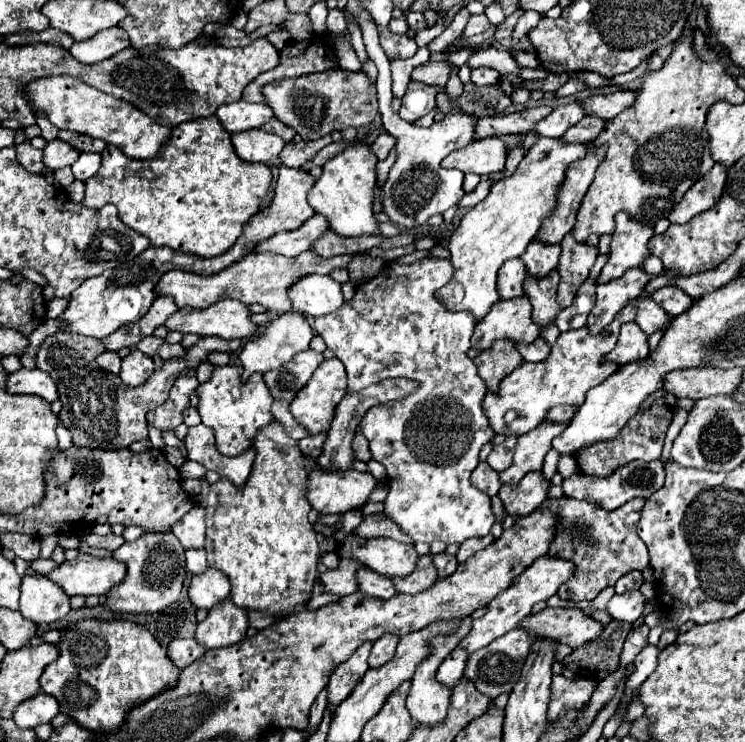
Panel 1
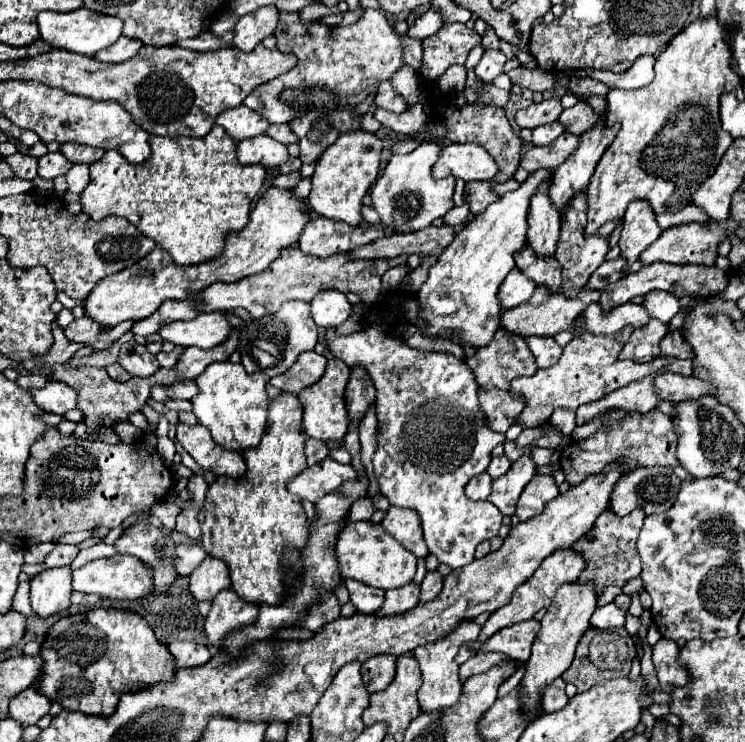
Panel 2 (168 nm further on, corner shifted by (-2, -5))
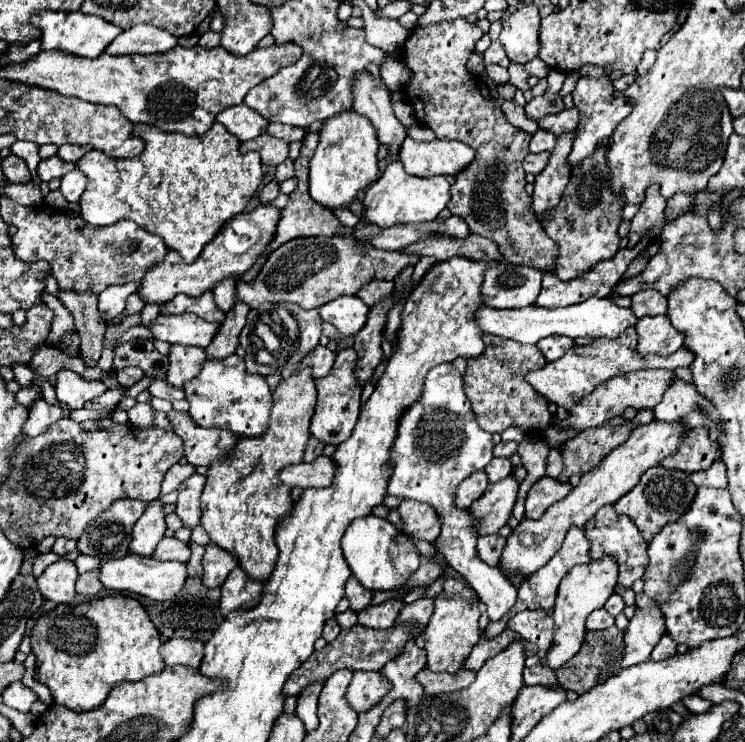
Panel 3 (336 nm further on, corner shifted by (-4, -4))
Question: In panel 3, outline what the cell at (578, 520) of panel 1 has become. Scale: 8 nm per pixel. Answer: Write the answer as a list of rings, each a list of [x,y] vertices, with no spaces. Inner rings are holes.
[[[602,507],[586,525],[586,535],[592,545],[592,559],[600,559],[604,555],[612,555],[618,561],[620,575],[618,575],[618,585],[632,587],[636,579],[642,579],[644,569],[648,567],[648,545],[642,539],[642,533],[636,529],[636,525],[614,511],[614,507]]]

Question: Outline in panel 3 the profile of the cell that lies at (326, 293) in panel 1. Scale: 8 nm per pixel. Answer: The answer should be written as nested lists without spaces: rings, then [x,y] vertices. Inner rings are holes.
[[[338,297],[328,305],[320,307],[322,321],[332,323],[342,335],[356,335],[366,323],[370,307],[358,297]]]

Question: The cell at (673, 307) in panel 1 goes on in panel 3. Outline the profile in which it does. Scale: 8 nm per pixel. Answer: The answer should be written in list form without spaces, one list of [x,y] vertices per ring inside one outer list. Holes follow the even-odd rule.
[[[640,291],[634,293],[632,297],[632,311],[636,317],[646,317],[646,315],[666,315],[666,297],[658,291]]]

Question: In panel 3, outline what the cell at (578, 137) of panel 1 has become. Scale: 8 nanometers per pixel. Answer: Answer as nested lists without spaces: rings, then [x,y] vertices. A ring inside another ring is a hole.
[[[530,153],[530,155],[526,155],[526,159],[524,159],[522,167],[524,167],[524,171],[526,171],[526,173],[538,175],[538,173],[546,167],[548,157],[550,157],[550,153],[538,153],[538,155],[532,155],[532,153]]]

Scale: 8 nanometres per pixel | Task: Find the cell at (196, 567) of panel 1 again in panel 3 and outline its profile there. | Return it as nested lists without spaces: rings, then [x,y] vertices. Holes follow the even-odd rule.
[[[164,537],[160,541],[160,545],[156,547],[156,551],[154,551],[152,557],[158,557],[160,561],[188,563],[188,559],[190,559],[190,547],[188,547],[188,543],[178,541],[176,537]]]

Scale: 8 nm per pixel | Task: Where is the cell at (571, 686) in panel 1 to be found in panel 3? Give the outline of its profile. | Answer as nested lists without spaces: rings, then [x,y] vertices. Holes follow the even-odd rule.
[[[534,665],[534,667],[526,667],[524,669],[524,683],[526,685],[548,685],[548,687],[556,687],[556,675],[552,669]]]

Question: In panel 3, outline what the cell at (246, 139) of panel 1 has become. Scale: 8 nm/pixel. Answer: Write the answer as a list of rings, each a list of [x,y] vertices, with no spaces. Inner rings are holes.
[[[264,133],[252,141],[242,143],[240,151],[242,153],[256,151],[256,153],[260,153],[260,159],[264,165],[280,165],[288,157],[288,143]]]

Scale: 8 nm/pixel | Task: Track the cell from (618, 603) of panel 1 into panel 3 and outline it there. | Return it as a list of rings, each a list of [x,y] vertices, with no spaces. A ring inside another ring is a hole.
[[[596,609],[586,619],[586,631],[602,631],[614,625],[614,617],[608,615],[604,609]]]

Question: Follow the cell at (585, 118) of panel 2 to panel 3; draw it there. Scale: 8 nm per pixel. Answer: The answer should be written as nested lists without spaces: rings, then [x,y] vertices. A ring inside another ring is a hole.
[[[572,107],[572,109],[564,109],[562,113],[554,113],[554,115],[548,115],[548,117],[542,117],[538,121],[538,129],[544,129],[544,131],[550,131],[554,135],[562,135],[566,131],[572,131],[578,127],[578,109]]]

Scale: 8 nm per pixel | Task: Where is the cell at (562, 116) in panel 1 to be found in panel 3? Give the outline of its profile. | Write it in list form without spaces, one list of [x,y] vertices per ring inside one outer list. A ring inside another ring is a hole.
[[[536,131],[534,135],[532,135],[532,141],[530,141],[530,147],[528,147],[528,151],[530,153],[542,153],[542,151],[552,151],[554,149],[554,145],[556,145],[556,135],[552,135],[552,133],[548,133],[548,131]]]

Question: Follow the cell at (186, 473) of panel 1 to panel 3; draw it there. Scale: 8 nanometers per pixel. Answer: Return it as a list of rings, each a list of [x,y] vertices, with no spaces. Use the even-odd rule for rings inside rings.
[[[192,473],[180,487],[176,499],[176,515],[184,521],[186,527],[196,527],[200,523],[200,495],[204,487],[204,477],[200,473]]]

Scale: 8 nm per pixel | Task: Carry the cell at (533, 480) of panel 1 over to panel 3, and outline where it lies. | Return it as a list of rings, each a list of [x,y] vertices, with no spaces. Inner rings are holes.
[[[552,477],[538,479],[526,497],[526,517],[540,519],[552,503],[564,499],[570,491],[572,491],[570,483],[560,483]]]

